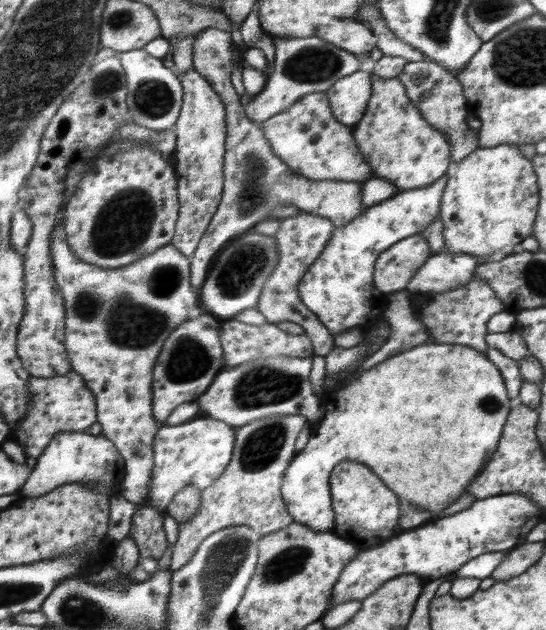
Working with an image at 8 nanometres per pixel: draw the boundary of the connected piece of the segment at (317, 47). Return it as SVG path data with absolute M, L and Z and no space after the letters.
M311 36L309 38L273 39L275 58L272 72L259 94L250 98L243 106L247 118L255 122L265 122L295 104L302 96L314 92L323 92L331 88L340 78L359 71L359 56L325 40Z

